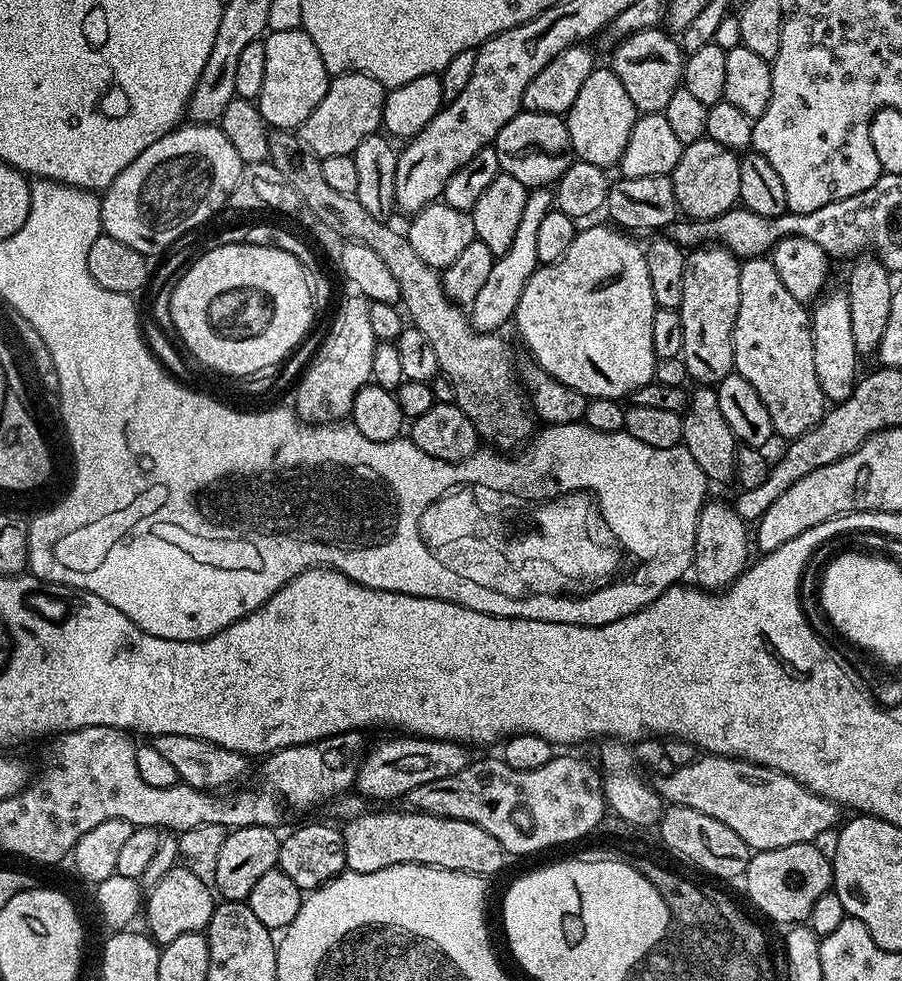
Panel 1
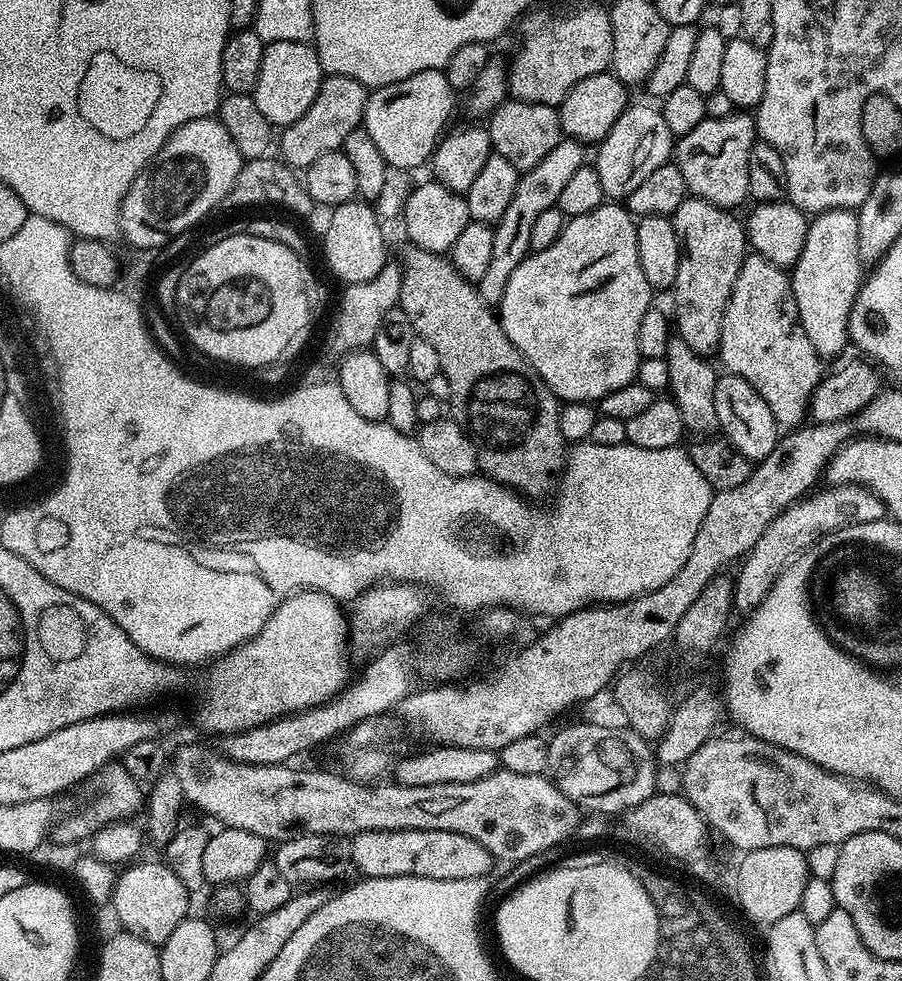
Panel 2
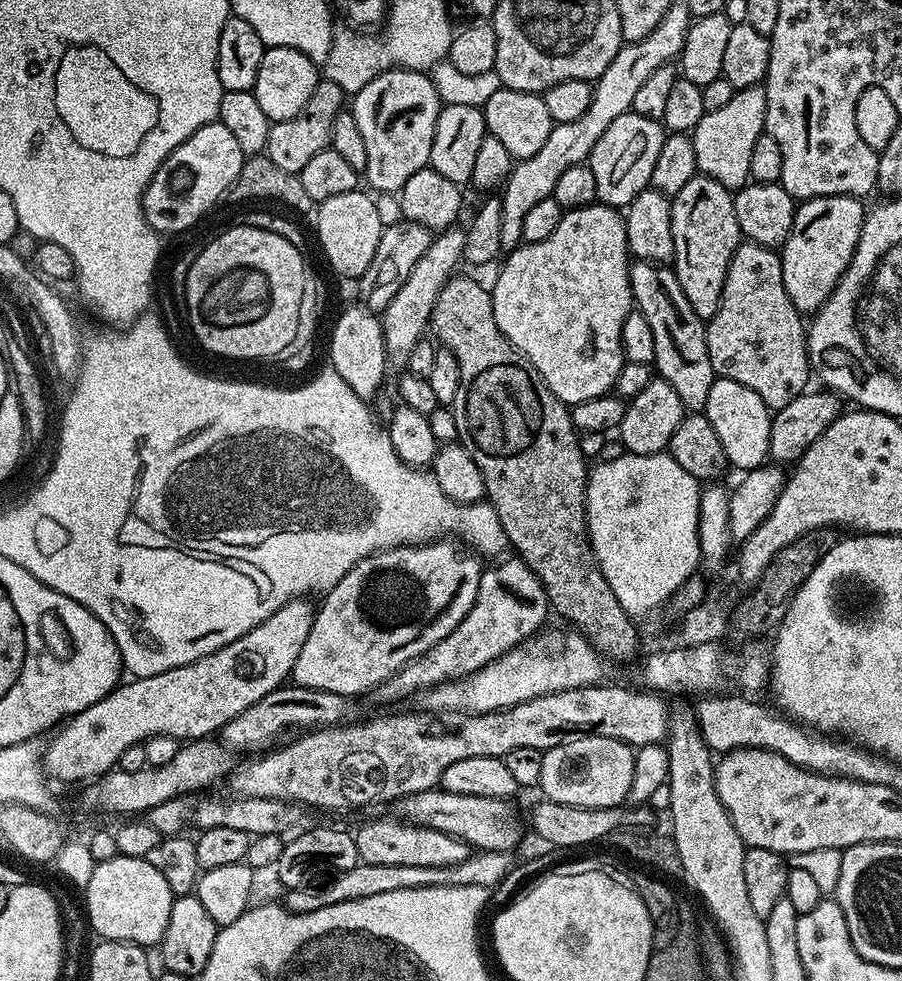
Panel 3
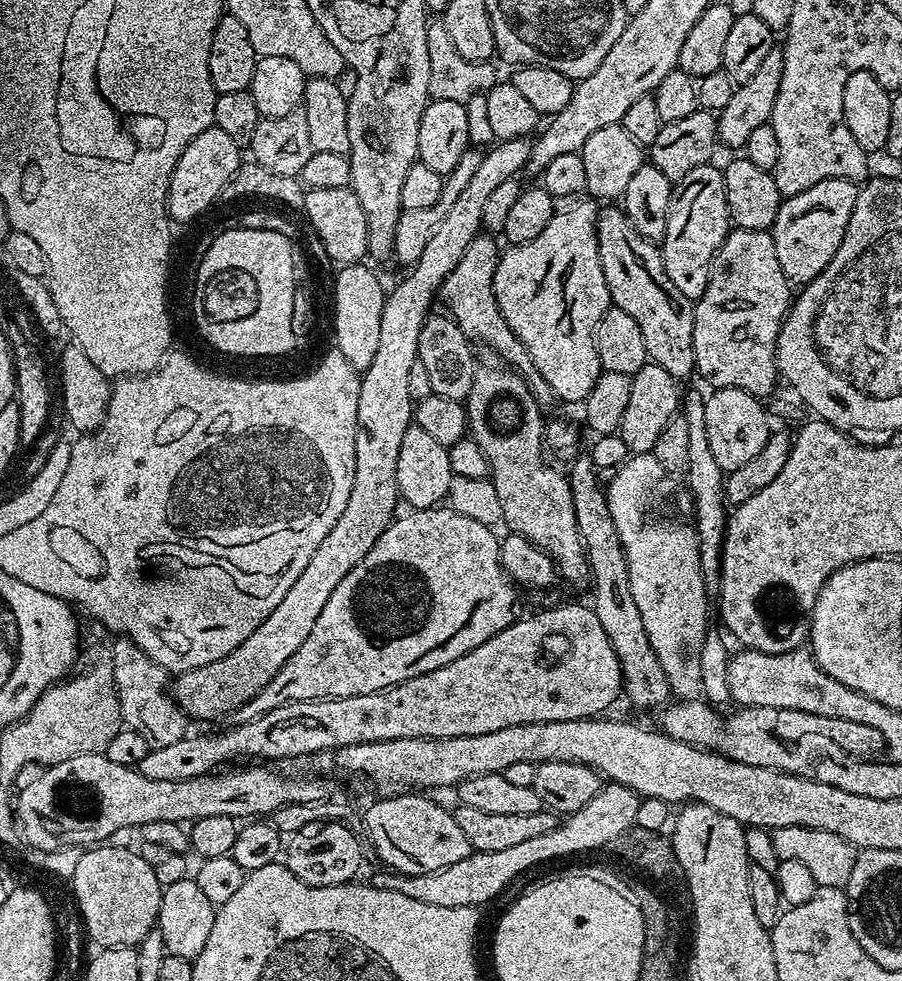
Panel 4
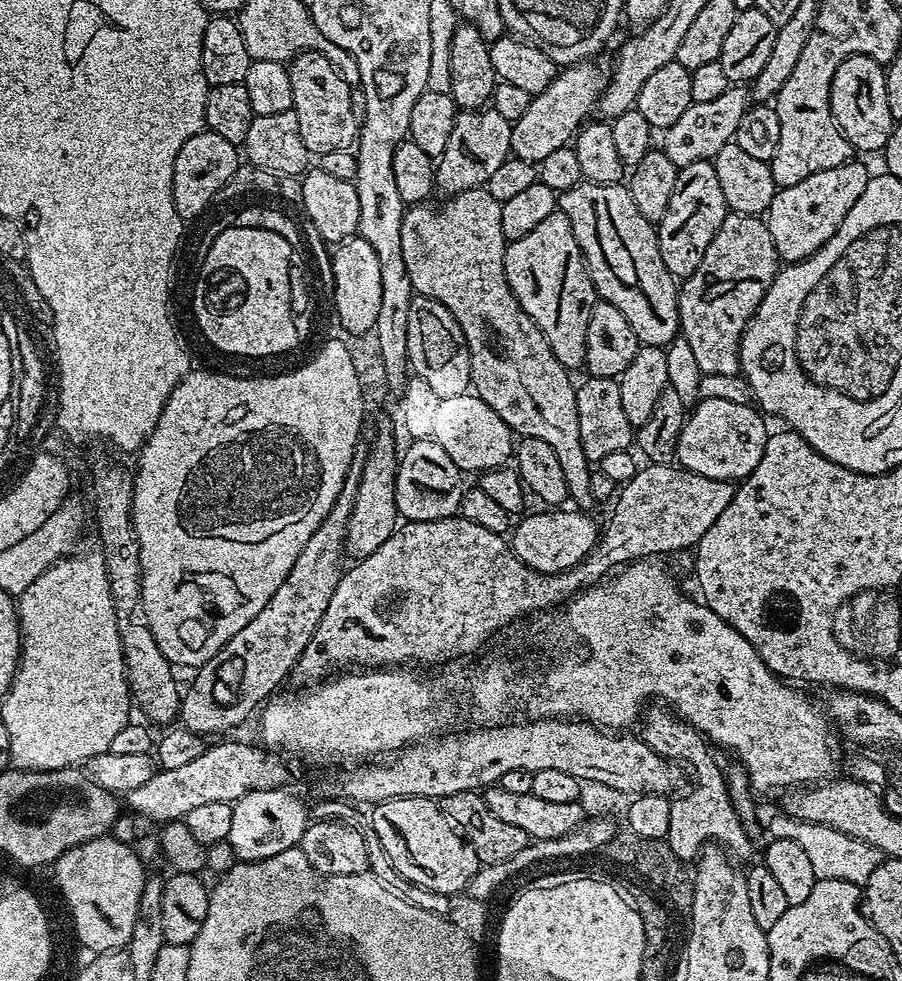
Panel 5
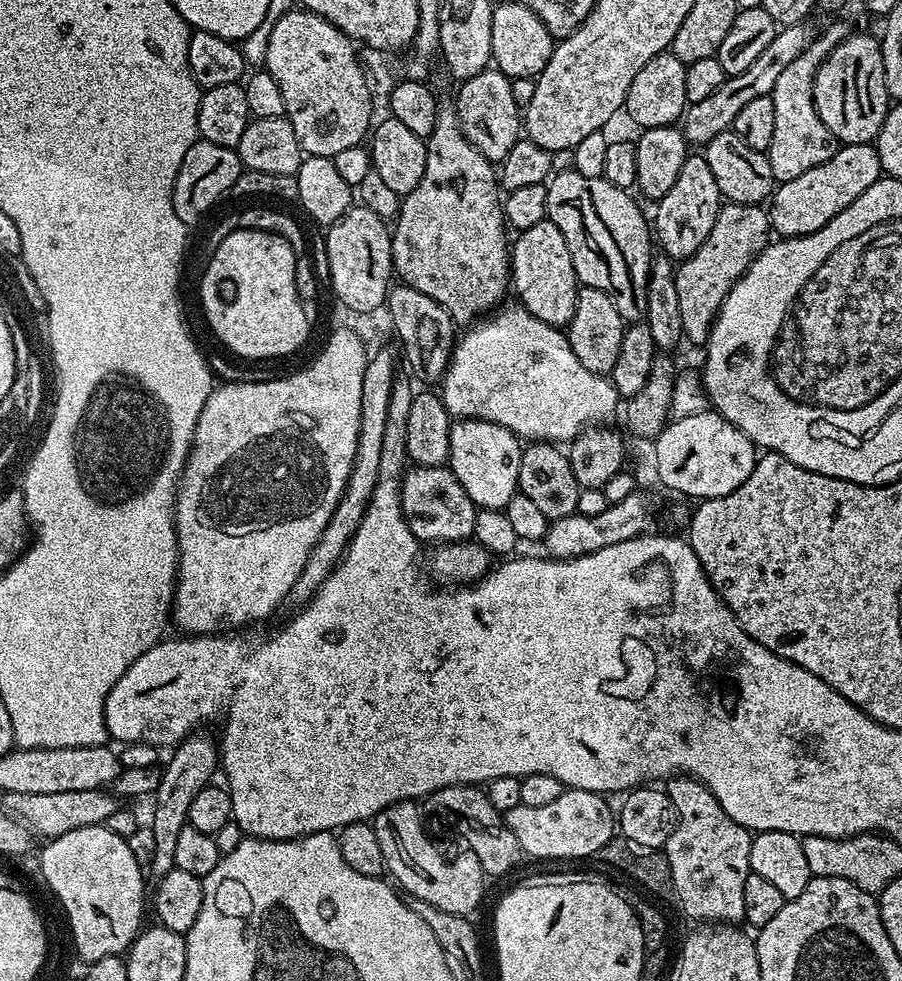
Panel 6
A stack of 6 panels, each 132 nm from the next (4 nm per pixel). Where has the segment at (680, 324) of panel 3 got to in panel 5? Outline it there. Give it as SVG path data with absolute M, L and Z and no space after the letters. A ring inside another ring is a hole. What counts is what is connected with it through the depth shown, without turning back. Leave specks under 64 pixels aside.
M581 182L559 193L558 208L570 218L597 297L626 317L641 346L667 348L680 335L678 284L662 262L653 221L638 214L627 187Z

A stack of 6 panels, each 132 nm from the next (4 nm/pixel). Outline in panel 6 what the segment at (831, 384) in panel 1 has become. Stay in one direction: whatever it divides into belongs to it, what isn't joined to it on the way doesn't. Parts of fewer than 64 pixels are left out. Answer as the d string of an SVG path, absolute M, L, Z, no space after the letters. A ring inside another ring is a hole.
M875 143L845 144L837 147L836 153L830 158L826 158L826 162L822 162L822 166L814 166L814 170L806 170L806 174L802 174L798 178L790 178L790 182L779 185L773 191L770 197L772 208L767 209L771 231L780 238L814 234L814 230L822 230L822 226L826 226L826 222L830 222L830 218L842 214L842 210L846 210L846 206L850 206L850 202L854 202L854 198L866 194L866 190L870 190L870 186L874 186L874 182L881 179L881 176L882 169Z

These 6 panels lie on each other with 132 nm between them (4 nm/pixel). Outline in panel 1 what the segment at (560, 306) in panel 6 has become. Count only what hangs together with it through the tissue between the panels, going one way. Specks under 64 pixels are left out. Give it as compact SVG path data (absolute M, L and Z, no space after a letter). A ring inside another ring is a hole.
M589 223L581 227L574 242L555 264L540 264L526 282L514 317L516 332L534 363L562 386L578 390L589 398L623 401L642 386L653 383L656 374L653 323L657 307L654 290L650 290L650 274L646 271L644 248L631 240L627 231L616 226Z

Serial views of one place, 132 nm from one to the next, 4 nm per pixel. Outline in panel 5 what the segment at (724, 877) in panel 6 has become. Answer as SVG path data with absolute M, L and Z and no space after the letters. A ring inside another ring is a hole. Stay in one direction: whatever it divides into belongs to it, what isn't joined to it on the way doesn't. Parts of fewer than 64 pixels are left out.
M645 707L642 712L642 738L650 746L650 750L683 766L687 775L688 772L692 775L692 785L671 797L670 830L667 839L670 850L674 850L674 854L681 862L692 862L699 857L705 846L711 845L708 843L713 840L716 843L713 845L727 850L733 857L750 855L754 846L753 841L748 838L738 814L731 806L727 782L724 780L724 768L721 762L719 764L712 757L713 749L709 741L701 736L699 730L690 726L667 707L652 707Z

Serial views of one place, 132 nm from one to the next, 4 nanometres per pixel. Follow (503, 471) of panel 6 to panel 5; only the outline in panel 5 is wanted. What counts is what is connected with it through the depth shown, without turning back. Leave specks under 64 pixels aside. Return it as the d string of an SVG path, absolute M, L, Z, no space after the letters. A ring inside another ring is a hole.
M471 391L459 394L456 398L446 398L438 402L438 419L434 421L434 434L431 439L436 440L438 446L446 450L446 454L450 454L454 466L458 466L464 474L469 474L468 472L479 474L488 472L491 468L505 467L514 456L512 429L506 426L506 422L502 422L502 418L498 418L498 414L494 414L494 410L490 410L490 406L486 406L486 402L482 402L480 396Z

